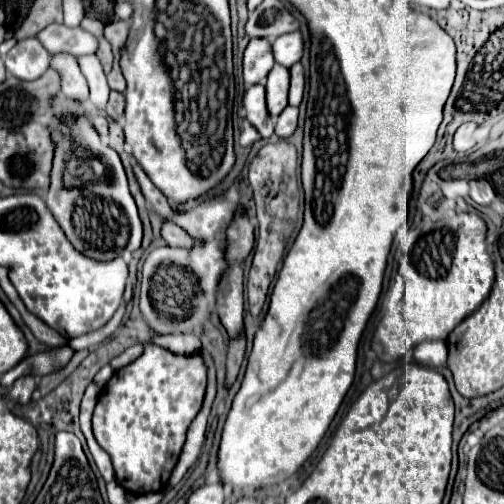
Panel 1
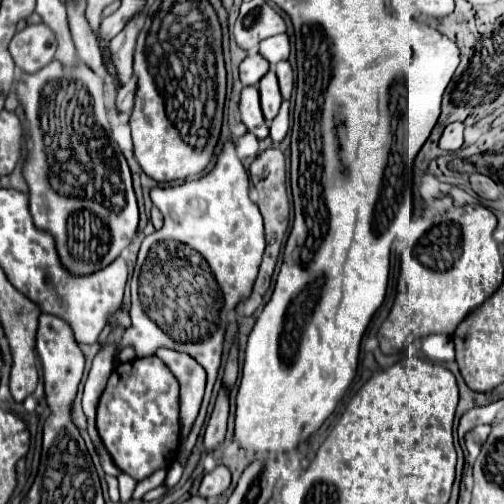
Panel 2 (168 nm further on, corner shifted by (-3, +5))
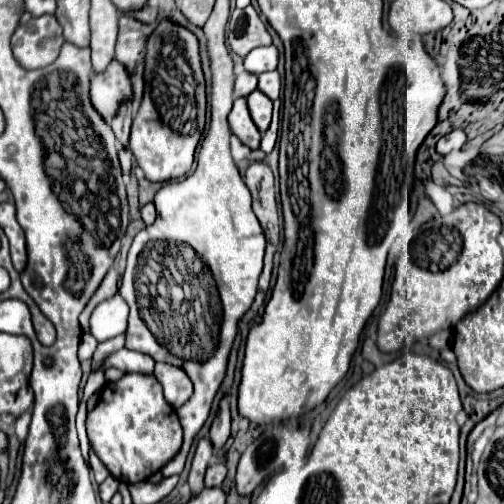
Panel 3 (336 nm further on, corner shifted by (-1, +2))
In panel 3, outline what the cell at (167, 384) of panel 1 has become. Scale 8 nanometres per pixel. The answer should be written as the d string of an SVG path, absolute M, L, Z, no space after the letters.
M126 374L102 388L100 400L86 416L88 442L110 474L124 484L148 480L176 456L183 442L183 430L174 408L164 400L154 376Z

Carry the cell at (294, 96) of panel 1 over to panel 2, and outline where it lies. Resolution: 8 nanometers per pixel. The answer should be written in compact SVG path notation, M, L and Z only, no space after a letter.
M280 61L278 65L274 65L274 71L278 75L278 83L280 83L280 91L284 99L292 97L292 89L294 89L294 73L288 61Z

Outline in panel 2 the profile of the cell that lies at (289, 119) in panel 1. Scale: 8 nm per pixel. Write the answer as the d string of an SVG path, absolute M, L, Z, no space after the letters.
M283 100L278 115L270 125L270 137L274 143L280 143L290 130L290 101Z

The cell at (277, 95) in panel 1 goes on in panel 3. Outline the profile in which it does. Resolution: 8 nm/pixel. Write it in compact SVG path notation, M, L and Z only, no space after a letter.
M254 90L248 98L248 112L252 116L252 120L256 122L256 128L260 132L268 130L270 126L270 118L272 118L272 100L268 100L268 96L264 96L260 90Z

